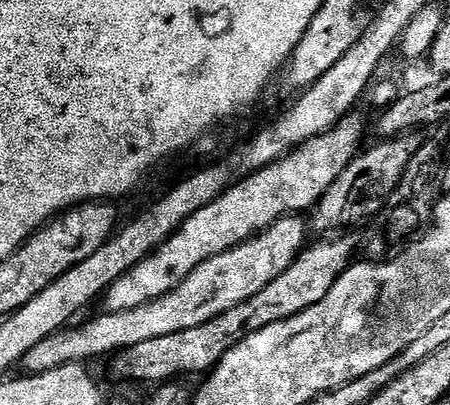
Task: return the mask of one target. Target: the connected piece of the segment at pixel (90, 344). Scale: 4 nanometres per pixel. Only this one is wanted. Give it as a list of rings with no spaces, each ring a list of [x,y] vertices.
[[[298,214],[282,216],[271,228],[265,228],[240,246],[208,258],[208,262],[198,266],[176,290],[161,296],[159,300],[150,300],[144,306],[132,310],[106,312],[88,321],[83,328],[74,328],[71,332],[55,332],[28,350],[24,359],[25,371],[39,374],[56,370],[65,364],[91,362],[97,356],[106,356],[109,352],[122,354],[127,348],[140,346],[140,342],[152,342],[152,338],[164,338],[168,334],[192,330],[192,326],[204,326],[204,322],[212,322],[212,318],[260,294],[268,282],[280,278],[280,274],[292,266],[292,262],[308,244],[308,224],[302,220],[305,219]]]

